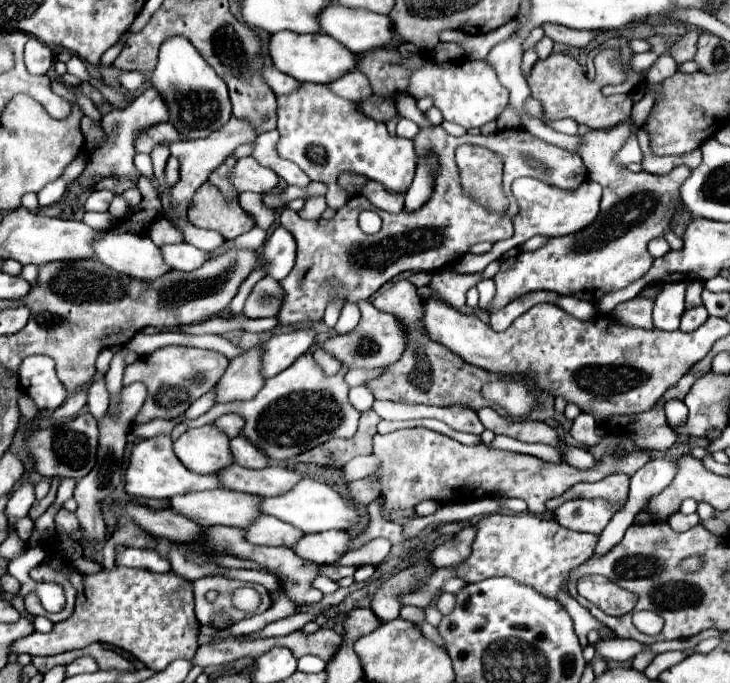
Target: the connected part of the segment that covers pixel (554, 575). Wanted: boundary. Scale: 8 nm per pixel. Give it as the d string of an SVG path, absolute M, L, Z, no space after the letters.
M531 512L525 514L491 514L477 522L477 536L471 544L471 554L459 564L453 564L449 568L455 570L457 578L465 582L481 582L483 578L491 576L507 576L515 578L521 584L527 584L535 588L541 596L553 598L571 616L575 624L575 634L581 642L581 646L587 646L587 634L591 630L597 630L603 637L613 639L614 633L609 632L599 620L595 620L587 608L583 608L569 592L567 592L567 576L571 570L575 570L579 564L583 564L587 558L591 558L595 550L597 536L575 532L569 528L559 526L555 520L541 520Z

